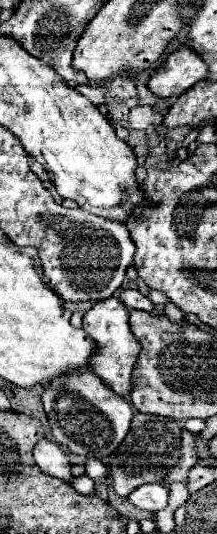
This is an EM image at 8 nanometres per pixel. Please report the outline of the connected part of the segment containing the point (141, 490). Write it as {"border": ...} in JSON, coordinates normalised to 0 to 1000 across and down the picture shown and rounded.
{"border":[[[714,904],[714,908],[659,908],[659,912],[631,912],[604,927],[594,927],[594,938],[641,949],[641,953],[668,953],[687,961],[714,961],[733,953],[760,953],[770,949],[770,934],[779,934],[779,919],[751,904]]]}

